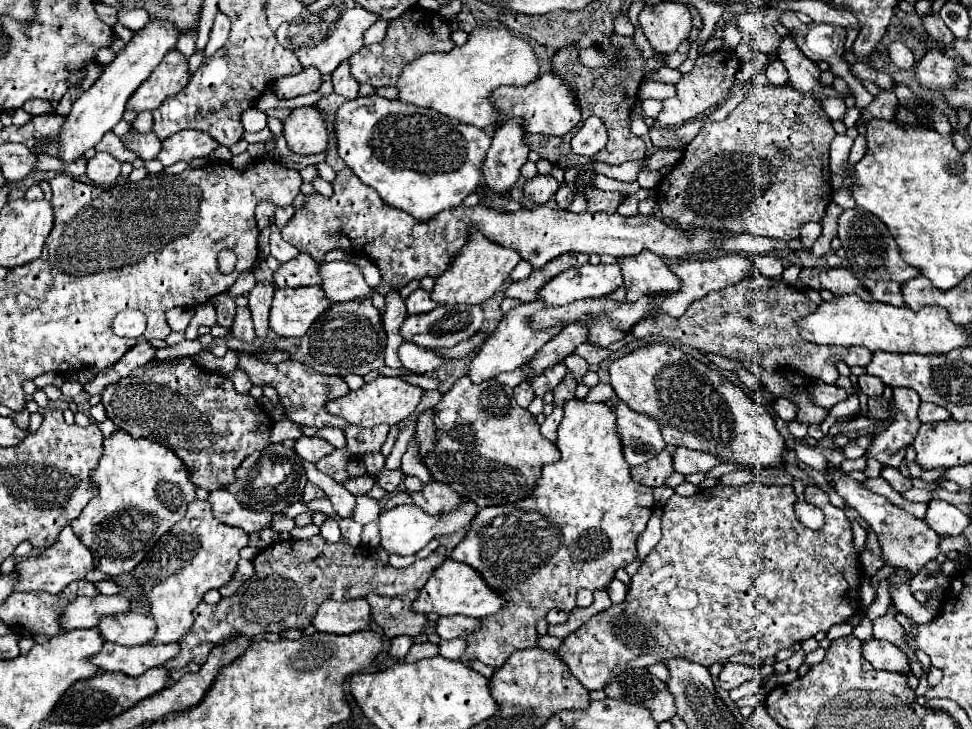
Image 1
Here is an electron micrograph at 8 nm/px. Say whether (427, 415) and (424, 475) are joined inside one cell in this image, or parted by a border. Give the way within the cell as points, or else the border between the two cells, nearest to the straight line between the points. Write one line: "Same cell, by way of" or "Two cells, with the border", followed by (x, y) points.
Two cells, with the border (414, 438), (417, 446), (417, 457), (419, 457), (419, 459), (422, 461)

